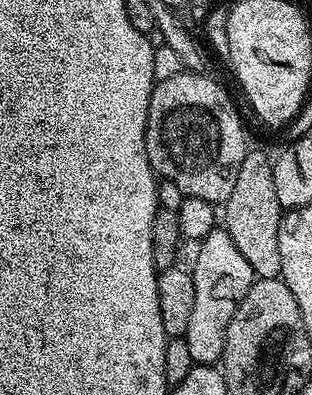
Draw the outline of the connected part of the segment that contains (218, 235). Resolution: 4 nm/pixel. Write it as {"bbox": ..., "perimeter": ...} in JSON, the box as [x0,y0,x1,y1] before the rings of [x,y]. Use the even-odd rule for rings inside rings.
{"bbox":[184,226,254,365],"perimeter":[[[216,226],[199,241],[196,261],[190,264],[194,278],[194,311],[190,314],[190,323],[186,326],[184,341],[190,349],[193,365],[219,365],[222,350],[226,346],[226,326],[230,326],[230,318],[234,318],[234,310],[238,310],[238,302],[246,298],[254,279],[250,262],[242,258],[238,246],[234,246],[234,238],[223,226]]]}

